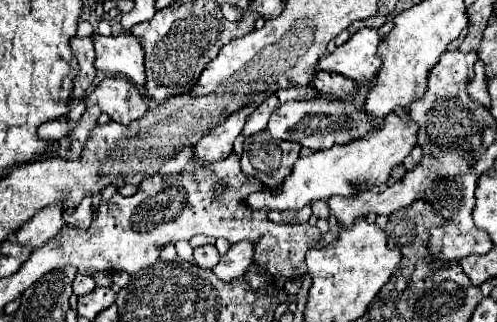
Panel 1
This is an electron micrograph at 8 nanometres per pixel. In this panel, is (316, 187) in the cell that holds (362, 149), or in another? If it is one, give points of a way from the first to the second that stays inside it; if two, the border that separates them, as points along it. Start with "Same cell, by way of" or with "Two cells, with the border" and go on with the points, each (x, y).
Same cell, by way of (345, 170)

